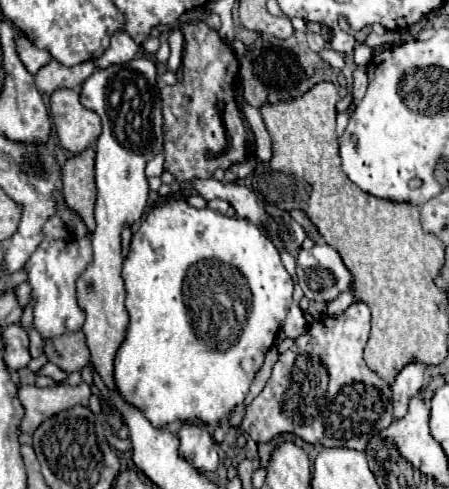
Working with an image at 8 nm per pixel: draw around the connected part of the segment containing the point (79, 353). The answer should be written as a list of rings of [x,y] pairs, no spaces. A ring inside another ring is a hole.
[[[67,332],[63,336],[47,340],[45,354],[49,362],[57,364],[61,370],[69,374],[89,364],[89,348],[85,344],[83,332]]]

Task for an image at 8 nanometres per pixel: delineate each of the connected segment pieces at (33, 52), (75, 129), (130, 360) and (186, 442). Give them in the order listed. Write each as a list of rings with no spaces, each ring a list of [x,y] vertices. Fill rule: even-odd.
[[[19,36],[19,38],[17,38],[17,52],[19,52],[19,58],[23,60],[25,68],[27,68],[31,74],[37,74],[39,68],[43,68],[45,64],[49,64],[49,62],[53,60],[47,50],[35,48],[35,44],[31,44],[25,36]]]
[[[61,88],[51,94],[51,116],[59,142],[73,154],[93,146],[101,132],[101,120],[95,112],[83,108],[75,90]]]
[[[171,200],[167,204],[155,206],[147,212],[145,220],[141,222],[139,230],[133,234],[131,240],[131,248],[129,254],[123,260],[123,280],[125,280],[125,290],[127,290],[127,298],[125,298],[125,308],[129,312],[129,328],[127,328],[127,336],[121,344],[121,348],[117,350],[115,356],[115,386],[117,392],[135,408],[139,408],[143,412],[143,416],[153,424],[153,426],[165,426],[171,424],[175,420],[189,420],[189,418],[197,418],[209,426],[217,426],[223,418],[227,418],[231,414],[231,410],[239,404],[243,404],[249,386],[255,378],[255,374],[259,372],[259,368],[263,366],[263,358],[267,354],[269,348],[273,348],[275,338],[281,330],[281,324],[287,316],[287,310],[293,304],[293,278],[289,276],[289,272],[285,270],[285,266],[281,264],[279,252],[277,248],[271,244],[271,240],[249,220],[243,218],[229,218],[221,212],[215,212],[211,208],[203,208],[197,210],[193,206],[189,206],[185,200]],[[201,286],[201,302],[197,302],[197,292]],[[187,288],[193,292],[191,298],[187,296]]]
[[[183,424],[179,430],[179,454],[201,472],[215,472],[219,464],[217,446],[209,430],[201,424]]]

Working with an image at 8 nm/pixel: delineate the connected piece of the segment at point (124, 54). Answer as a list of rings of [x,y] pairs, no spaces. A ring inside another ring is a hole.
[[[117,32],[111,36],[109,50],[95,60],[95,68],[109,68],[111,64],[125,64],[139,54],[139,46],[127,32]]]

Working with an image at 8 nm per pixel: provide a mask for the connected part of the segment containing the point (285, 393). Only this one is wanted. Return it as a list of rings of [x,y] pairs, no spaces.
[[[355,302],[339,316],[323,316],[321,322],[315,322],[309,332],[299,336],[295,344],[279,356],[263,392],[247,406],[241,422],[243,434],[255,442],[269,442],[281,434],[295,434],[313,446],[319,442],[323,448],[365,450],[367,442],[393,422],[391,386],[363,360],[363,350],[371,330],[369,322],[371,308],[363,302]]]

